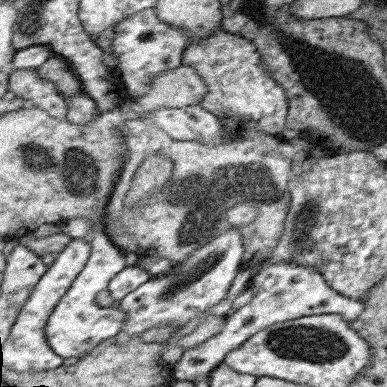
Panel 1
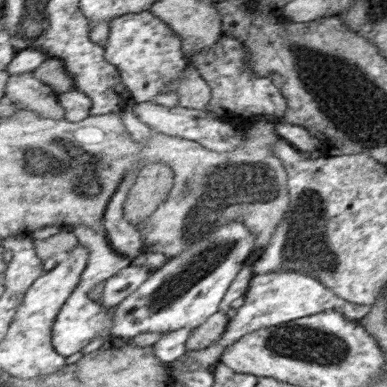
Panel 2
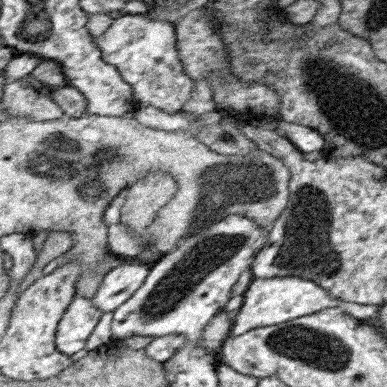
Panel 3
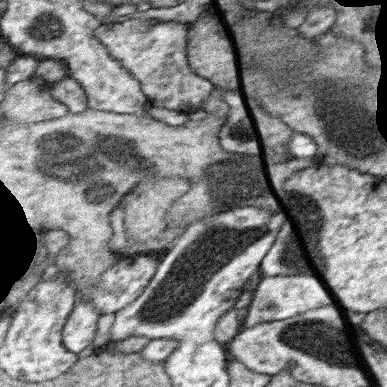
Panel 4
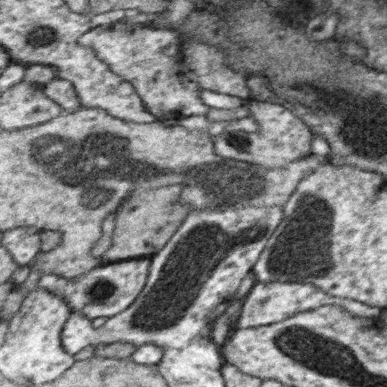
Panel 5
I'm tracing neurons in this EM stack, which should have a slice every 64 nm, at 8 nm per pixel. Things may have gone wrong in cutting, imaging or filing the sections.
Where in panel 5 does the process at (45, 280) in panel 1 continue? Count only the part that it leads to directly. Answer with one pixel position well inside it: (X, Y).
(33, 355)

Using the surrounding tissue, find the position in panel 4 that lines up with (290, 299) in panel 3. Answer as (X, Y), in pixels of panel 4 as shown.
(302, 294)

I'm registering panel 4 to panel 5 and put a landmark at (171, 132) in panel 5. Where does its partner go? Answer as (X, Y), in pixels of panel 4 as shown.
(178, 129)

